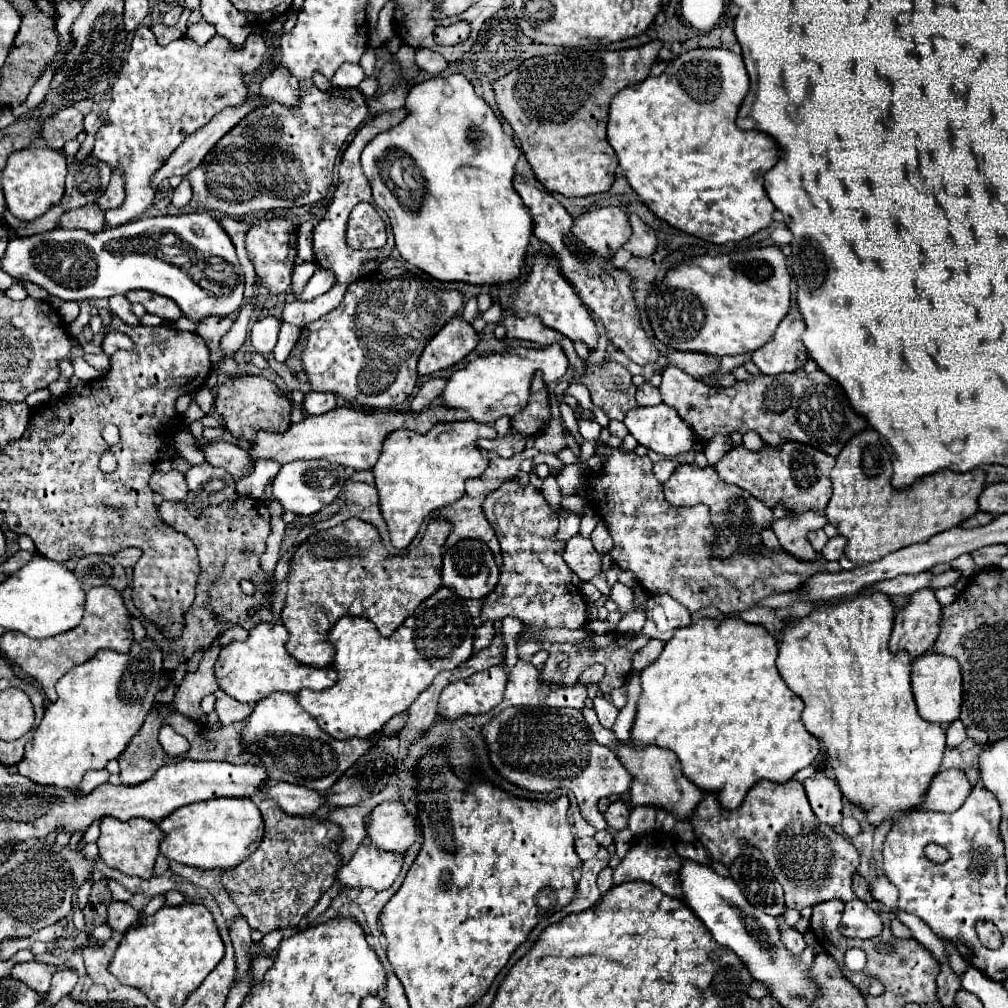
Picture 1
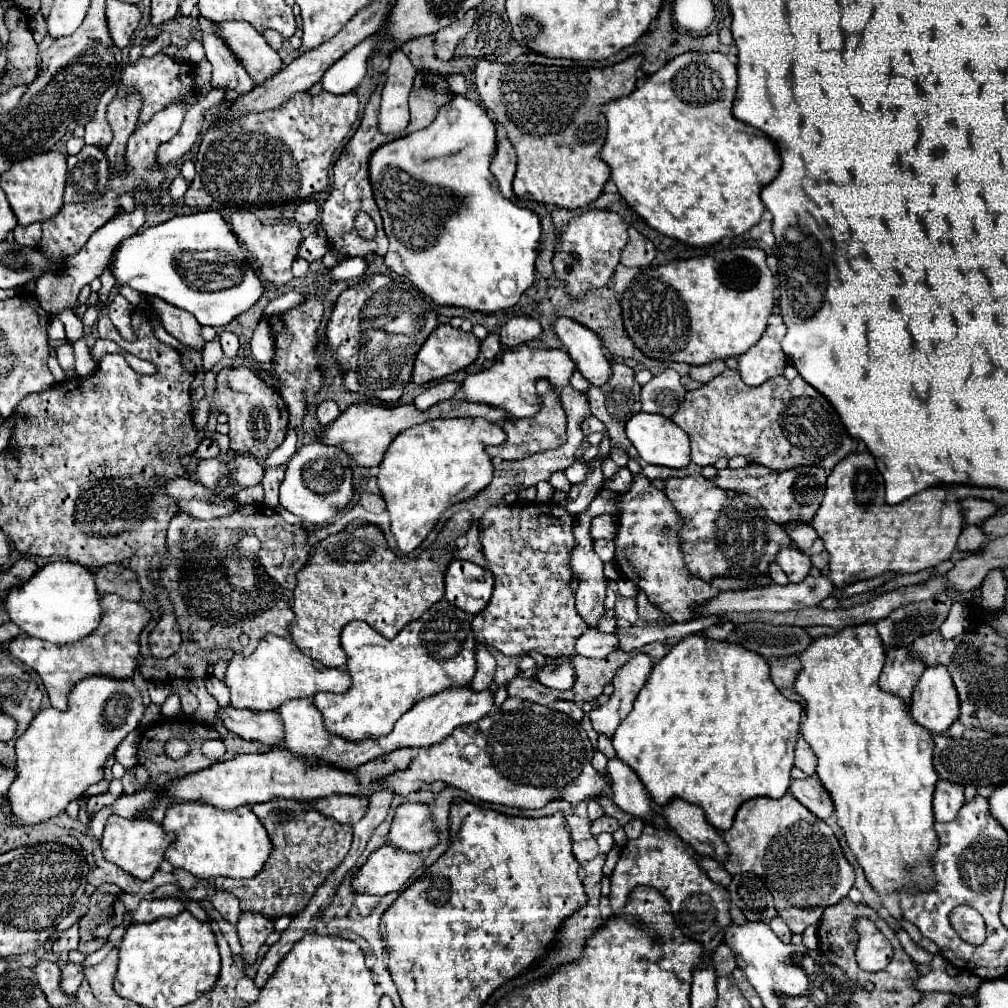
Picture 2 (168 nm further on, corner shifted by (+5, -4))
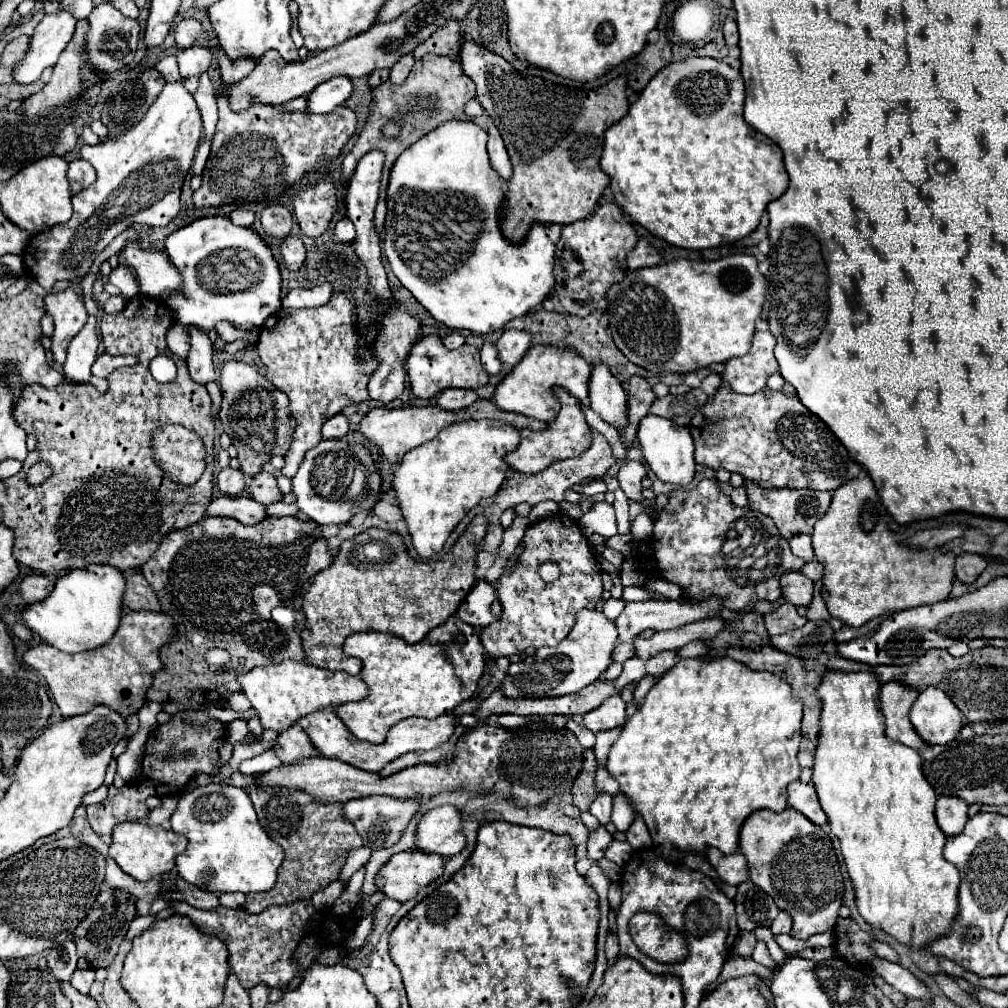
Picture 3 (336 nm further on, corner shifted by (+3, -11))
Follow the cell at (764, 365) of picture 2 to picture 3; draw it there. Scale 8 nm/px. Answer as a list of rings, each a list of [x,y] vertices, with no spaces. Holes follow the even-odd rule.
[[[758,331],[744,357],[734,357],[724,363],[726,371],[722,373],[722,379],[728,381],[736,393],[758,393],[766,387],[768,377],[778,371],[774,347],[776,337],[770,331]]]

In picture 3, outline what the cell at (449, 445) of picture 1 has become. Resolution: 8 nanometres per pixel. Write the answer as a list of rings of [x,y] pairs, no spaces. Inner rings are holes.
[[[480,419],[454,423],[432,441],[412,449],[396,467],[392,489],[398,497],[416,553],[424,559],[442,549],[460,519],[484,497],[492,497],[508,471],[504,455],[516,449],[520,433],[502,421]]]

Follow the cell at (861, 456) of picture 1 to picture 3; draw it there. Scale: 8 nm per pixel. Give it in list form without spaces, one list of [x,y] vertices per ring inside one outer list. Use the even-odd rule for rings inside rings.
[[[868,475],[840,485],[830,509],[812,533],[816,559],[824,565],[824,587],[828,589],[828,611],[846,625],[860,627],[886,611],[902,611],[948,597],[954,579],[956,555],[938,549],[910,549],[896,541],[886,523],[886,509]]]

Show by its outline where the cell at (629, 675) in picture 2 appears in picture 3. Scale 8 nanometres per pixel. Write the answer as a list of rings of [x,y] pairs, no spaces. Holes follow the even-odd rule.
[[[614,727],[614,729],[606,729],[606,731],[598,731],[598,733],[596,733],[596,745],[594,745],[594,753],[596,753],[598,765],[604,765],[604,763],[606,763],[608,751],[610,751],[612,743],[614,743],[614,741],[620,737],[620,731],[622,731],[622,727]]]

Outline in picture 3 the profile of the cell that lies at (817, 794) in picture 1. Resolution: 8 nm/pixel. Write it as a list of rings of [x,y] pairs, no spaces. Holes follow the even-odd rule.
[[[800,781],[790,783],[788,785],[788,805],[794,807],[796,811],[800,811],[802,815],[806,815],[816,825],[826,823],[826,815],[818,803],[812,783],[800,783]]]

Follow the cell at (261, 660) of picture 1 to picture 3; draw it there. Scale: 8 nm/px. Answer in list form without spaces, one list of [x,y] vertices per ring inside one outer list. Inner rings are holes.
[[[290,659],[282,663],[270,663],[266,667],[254,667],[248,673],[238,675],[236,679],[242,685],[242,691],[248,697],[252,709],[258,713],[262,727],[278,733],[280,729],[288,729],[288,725],[294,725],[298,717],[304,717],[312,711],[332,709],[340,703],[360,701],[368,695],[368,687],[360,677],[348,675],[344,671],[318,669],[308,663]]]

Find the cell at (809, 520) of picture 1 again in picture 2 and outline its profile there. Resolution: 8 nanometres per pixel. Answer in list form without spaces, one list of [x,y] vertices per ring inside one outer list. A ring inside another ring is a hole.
[[[784,548],[784,550],[780,550],[776,562],[780,564],[780,568],[784,570],[784,574],[788,576],[788,580],[792,584],[794,582],[802,582],[808,576],[810,568],[812,568],[810,558],[806,554],[802,554],[800,550],[796,550],[796,548]]]

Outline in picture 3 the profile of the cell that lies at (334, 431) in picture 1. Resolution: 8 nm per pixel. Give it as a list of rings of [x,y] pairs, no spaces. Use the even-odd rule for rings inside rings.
[[[478,399],[476,403],[472,403],[470,407],[464,407],[464,409],[460,409],[460,411],[444,411],[444,409],[440,409],[438,405],[428,405],[428,407],[404,407],[404,409],[376,407],[376,409],[368,411],[368,413],[362,417],[358,431],[360,431],[362,439],[364,439],[364,443],[368,443],[370,447],[378,447],[380,455],[384,455],[390,463],[400,463],[402,457],[404,457],[410,449],[414,449],[414,447],[418,447],[418,445],[430,441],[430,439],[436,437],[444,427],[448,427],[448,425],[452,425],[452,423],[458,423],[458,421],[470,421],[470,419],[498,419],[498,421],[502,421],[502,423],[510,423],[510,425],[516,427],[516,429],[544,429],[544,427],[546,427],[546,423],[540,423],[540,421],[536,421],[536,419],[530,419],[530,417],[524,417],[524,415],[518,415],[518,413],[500,411],[500,409],[496,409],[490,401]]]

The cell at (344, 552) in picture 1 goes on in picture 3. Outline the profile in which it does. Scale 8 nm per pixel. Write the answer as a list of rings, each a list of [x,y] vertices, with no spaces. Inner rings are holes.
[[[476,515],[466,531],[454,543],[454,553],[448,551],[440,561],[416,561],[404,549],[402,537],[392,531],[376,533],[364,541],[364,535],[340,545],[332,565],[318,571],[310,589],[304,595],[306,629],[300,633],[306,661],[320,669],[342,669],[358,675],[362,665],[358,659],[348,659],[342,645],[348,635],[358,631],[384,631],[404,637],[406,643],[418,643],[436,625],[444,623],[474,585],[474,557],[486,535],[486,519]]]

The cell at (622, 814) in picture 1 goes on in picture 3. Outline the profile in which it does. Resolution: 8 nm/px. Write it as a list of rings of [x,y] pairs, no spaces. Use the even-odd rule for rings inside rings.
[[[602,825],[594,831],[590,831],[590,837],[588,837],[588,857],[594,859],[594,861],[600,861],[604,857],[604,851],[606,847],[612,843],[612,833],[608,833]]]

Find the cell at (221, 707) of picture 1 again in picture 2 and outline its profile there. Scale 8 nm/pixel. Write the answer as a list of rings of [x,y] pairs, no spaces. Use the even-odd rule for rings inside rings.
[[[230,706],[222,710],[222,720],[230,732],[244,740],[258,740],[266,746],[282,746],[284,742],[284,726],[278,712],[254,714],[250,710]]]

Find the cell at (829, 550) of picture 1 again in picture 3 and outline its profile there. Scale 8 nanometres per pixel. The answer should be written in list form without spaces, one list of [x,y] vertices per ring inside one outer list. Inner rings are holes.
[[[814,559],[814,561],[808,561],[808,563],[802,567],[802,573],[804,573],[806,577],[810,577],[812,581],[818,581],[818,579],[822,579],[822,575],[824,575],[824,567]]]

